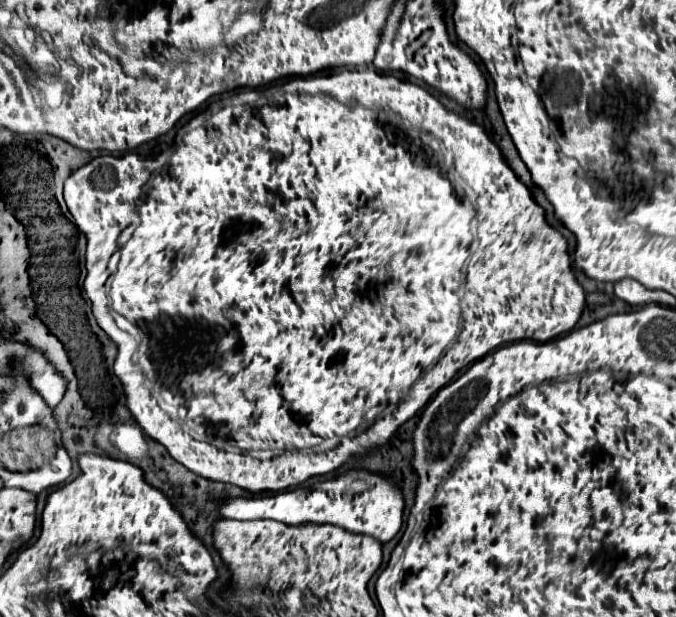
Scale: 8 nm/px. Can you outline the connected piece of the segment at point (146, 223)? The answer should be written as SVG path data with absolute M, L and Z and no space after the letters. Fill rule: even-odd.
M342 69L342 70L340 70L340 71L337 71L337 72L335 72L335 73L334 73L334 74L331 74L331 75L328 75L328 76L323 76L323 75L315 75L315 76L313 76L313 78L304 78L304 88L296 88L296 90L290 90L290 88L286 88L286 90L284 90L284 88L280 88L280 86L278 86L278 84L276 84L276 86L272 86L272 88L264 88L264 90L258 90L258 92L260 92L260 94L262 94L262 96L260 96L260 98L258 98L258 100L256 100L256 102L248 102L248 100L246 100L246 98L242 98L242 96L238 96L238 98L234 98L234 104L226 104L226 106L224 106L224 104L222 104L222 106L220 106L220 104L218 104L218 106L216 106L216 110L218 110L218 112L212 112L212 114L210 114L210 116L208 116L208 118L206 118L206 122L204 122L204 124L202 124L202 126L198 126L198 128L194 128L194 130L190 130L190 132L186 132L186 134L184 134L184 138L182 138L182 142L180 142L180 144L178 144L178 146L176 146L176 150L174 150L174 154L172 154L172 156L170 156L170 160L168 160L168 168L164 168L164 170L160 170L160 172L158 172L158 174L156 174L156 176L154 176L154 178L152 178L152 180L150 180L150 182L148 182L148 181L149 181L149 179L150 179L150 175L151 175L151 174L152 174L152 171L151 171L151 170L150 170L150 167L148 167L148 168L146 168L146 164L145 164L145 162L143 162L143 165L142 165L142 156L141 156L141 155L140 155L140 154L138 154L138 153L136 153L136 152L127 152L127 153L125 153L125 154L124 154L124 156L98 156L98 158L94 158L94 160L90 160L90 162L88 162L88 164L86 164L86 166L82 166L82 168L80 168L80 170L76 170L76 172L74 172L74 174L70 174L70 176L68 176L68 180L66 180L66 184L64 184L64 200L66 200L66 206L68 206L68 210L70 210L70 214L72 214L72 218L74 218L74 224L76 224L76 226L78 226L78 228L80 228L80 232L84 232L84 236L86 236L86 270L88 270L88 274L86 274L86 280L84 280L84 290L86 290L86 296L88 296L88 298L90 298L90 302L92 302L92 316L94 316L94 318L96 318L96 322L98 322L98 326L100 326L100 328L102 328L102 330L104 330L104 332L106 332L106 334L108 334L108 336L114 336L114 324L112 324L112 316L110 316L110 314L106 314L106 312L108 312L108 310L114 310L114 312L118 312L118 314L122 314L122 316L124 316L124 318L126 318L126 320L130 320L130 322L136 322L136 324L138 324L138 326L142 326L142 332L144 332L144 334L146 334L146 336L148 336L148 348L150 348L150 352L148 352L148 358L150 358L150 360L152 360L152 364L154 364L154 366L156 366L156 374L158 374L158 380L160 380L160 384L162 384L162 389L148 389L148 390L149 390L149 392L148 392L148 390L146 390L146 388L144 388L144 380L140 380L140 366L138 366L138 364L132 364L132 356L116 356L116 362L114 362L114 372L116 372L116 376L118 376L118 378L120 378L120 382L122 382L122 386L124 386L124 394L126 394L126 406L128 406L128 410L130 410L130 414L132 414L132 416L134 416L134 420L136 420L136 422L138 422L138 426L140 426L140 428L142 428L142 430L144 430L144 434L146 434L146 436L150 436L150 438L152 438L152 440L156 440L156 442L160 442L160 444L162 444L162 446L164 446L164 448L166 448L166 450L168 450L168 452L170 452L170 456L172 456L172 458L174 458L174 460L176 460L176 462L180 462L180 464L184 464L184 466L186 466L186 468L188 468L188 470L192 470L192 472L196 472L196 474L200 474L200 476L204 476L204 478L208 478L208 480L216 480L216 482L226 482L226 484L234 484L234 486L240 486L240 488L244 488L244 490L248 490L248 492L254 492L254 494L256 494L256 492L282 492L282 490L284 490L284 488L290 488L290 486L298 486L298 484L302 484L302 482L306 482L306 480L308 480L308 478L312 478L312 476L324 476L324 474L330 474L330 472L334 472L334 470L338 470L338 468L342 468L342 466L344 466L344 464L346 464L346 462L348 462L348 460L350 460L350 458L354 458L354 456L366 456L366 454L370 454L370 452L372 452L372 450L374 450L374 448L382 448L382 446L384 446L384 444L388 444L388 440L390 440L390 438L392 438L392 434L394 434L394 432L396 432L396 428L398 428L398 426L400 426L400 424L404 424L404 422L406 422L406 420L408 420L408 418L412 418L412 416L414 416L414 414L416 414L416 412L418 412L418 410L420 410L420 408L424 408L424 406L426 406L426 402L428 402L428 400L430 400L430 398L432 398L432 396L434 396L434 394L436 394L436 392L438 392L438 390L440 390L440 388L444 388L444 386L446 386L446 384L448 384L448 382L450 382L450 380L452 380L452 378L454 378L454 376L456 376L456 374L458 374L458 372L460 372L460 370L462 370L462 368L464 368L464 366L470 366L470 364L472 364L472 362L476 362L476 360L480 360L480 358L484 358L484 356L486 356L486 354L488 354L488 352L492 352L492 350L496 350L496 348L498 348L498 346L502 346L502 344L508 344L508 342L518 342L518 340L534 340L534 342L548 342L548 340L554 340L554 338L558 338L558 336L562 336L562 334L566 334L566 332L570 332L570 330L574 330L574 326L576 326L576 324L578 324L578 320L580 320L580 316L582 316L582 312L584 312L584 308L586 308L586 292L584 292L584 288L582 288L582 284L580 284L580 282L578 282L578 280L576 280L576 276L574 276L574 272L572 272L572 266L570 266L570 254L568 254L568 242L566 242L566 238L564 238L564 236L562 236L562 234L560 234L560 232L556 232L556 230L554 230L554 228L550 228L550 226L548 226L548 224L546 224L546 218L544 218L544 210L542 210L542 206L538 206L538 204L536 204L536 200L534 200L534 198L532 198L532 192L530 192L530 190L528 190L528 188L526 188L526 186L524 186L524 184L522 184L522 182L520 182L520 180L518 180L518 178L516 178L516 174L514 174L514 172L512 172L512 168L510 168L510 166L508 166L508 162L506 162L506 160L504 160L504 156L502 156L502 152L500 152L500 148L498 148L498 146L496 146L496 144L494 144L494 142L492 142L492 140L490 140L490 138L488 138L488 134L486 134L486 130L484 130L484 128L482 128L482 126L478 126L478 124L476 124L476 122L472 122L472 120L468 120L468 118L464 118L464 116L462 116L462 114L458 114L458 112L454 112L454 110L448 110L448 108L444 108L444 106L442 106L442 104L440 104L440 102L438 102L438 98L436 98L436 96L432 96L432 94L430 94L430 91L429 91L429 90L427 90L427 89L426 89L426 88L422 88L422 86L419 86L419 85L418 85L418 84L410 84L410 82L406 82L406 80L400 80L400 78L396 78L396 76L390 76L390 74L382 74L382 72L376 72L376 70L362 70L362 72L358 72L358 70L348 70L348 69ZM128 224L130 224L130 225L129 225L129 226L131 226L131 225L136 225L136 228L134 228L134 234L132 234L132 237L131 237L131 238L130 238L130 240L128 240L128 242L126 242L126 244L123 244L123 245L122 245L122 246L120 246L120 247L119 247L119 249L118 249L118 250L117 250L117 251L118 251L118 252L119 252L119 253L120 253L120 260L119 260L119 262L118 262L118 265L117 265L117 270L116 270L116 271L115 271L115 273L113 273L113 274L111 274L111 273L110 273L110 272L109 272L109 270L108 270L108 268L106 268L106 260L108 260L108 258L110 258L110 256L112 256L112 252L114 252L114 248L116 248L116 240L118 240L118 236L120 236L120 232L122 232L122 230L124 230L124 228L126 228L126 226L128 226ZM466 258L468 258L468 263L466 263L466 266L467 266L467 271L466 271L466 279L465 279L465 280L466 280L466 290L468 290L468 292L466 292L466 296L464 296L464 326L462 326L462 310L460 310L460 296L458 296L458 288L460 288L460 284L462 284L462 266L464 266L464 262L466 262ZM416 382L418 382L418 390L412 390L412 386L414 386L414 384L416 384ZM181 407L184 407L184 409L186 409L186 410L188 410L188 414L186 414L186 418L184 418L184 420L182 420L182 422L184 422L184 424L186 424L186 426L188 426L188 428L190 428L190 430L194 430L194 432L196 432L196 434L214 434L214 436L224 436L224 438L230 438L230 440L234 440L234 442L236 442L236 446L238 446L238 448L240 448L240 450L244 450L244 452L250 452L250 450L282 450L282 452L284 452L284 454L278 454L278 456L272 456L272 458L270 458L270 460L258 460L258 458L250 458L250 456L244 456L244 454L234 454L234 452L224 452L224 450L218 450L218 448L216 448L216 446L212 446L212 444L208 444L208 442L200 442L200 440L194 440L194 438L190 438L190 434L186 434L186 432L184 432L184 430L182 430L182 428L180 428L180 422L176 422L176 420L174 420L174 416L175 416L175 414L177 414L177 416L179 416L179 415L178 415L178 414L179 414L179 413L180 413L180 408L181 408ZM282 426L284 426L284 428L286 428L286 430L290 430L290 428L298 428L298 430L300 430L300 432L302 432L302 434L304 434L304 432L308 432L308 434L310 434L310 432L312 432L312 436L314 436L314 434L316 434L316 436L318 436L318 438L316 438L316 442L314 442L314 444L312 444L312 442L310 442L310 444L306 444L306 436L304 436L304 438L300 438L300 436L296 436L296 430L292 430L292 434L290 434L290 432L286 432L286 430L282 430ZM274 430L276 430L276 436L278 436L278 434L280 434L280 432L278 432L278 430L282 430L282 434L280 434L280 436L282 436L282 442L280 442L280 444L278 444L278 442L274 442L274 440L266 440L266 434L274 434ZM332 440L334 440L334 442L338 442L338 444L340 444L340 446L338 446L338 448L334 448L334 450L324 450L324 452L310 452L310 448L314 448L314 446L316 446L316 444L318 444L318 442L320 442L320 444L318 444L318 446L322 446L322 444L324 444L324 446L328 446L328 444L326 444L326 442L332 442Z

